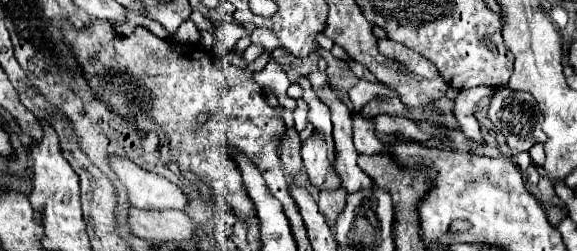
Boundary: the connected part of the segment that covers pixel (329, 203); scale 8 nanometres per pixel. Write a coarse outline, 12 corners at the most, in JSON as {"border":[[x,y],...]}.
{"border":[[321,190],[317,204],[333,224],[345,206],[345,190]]}

